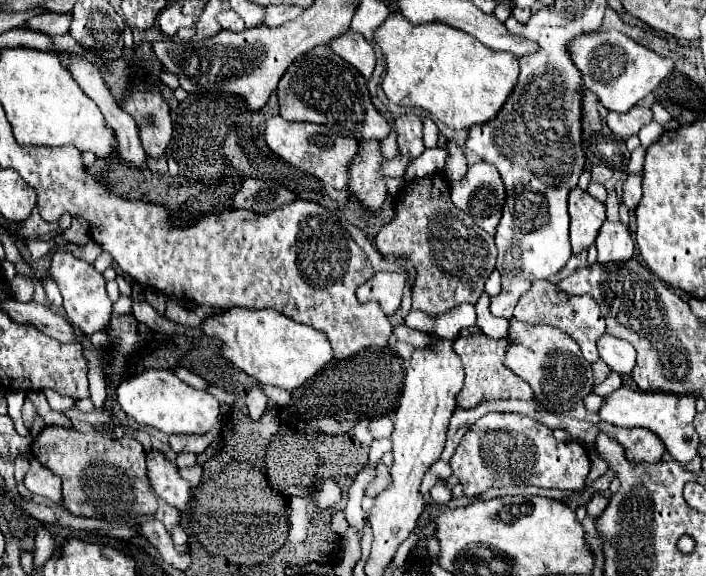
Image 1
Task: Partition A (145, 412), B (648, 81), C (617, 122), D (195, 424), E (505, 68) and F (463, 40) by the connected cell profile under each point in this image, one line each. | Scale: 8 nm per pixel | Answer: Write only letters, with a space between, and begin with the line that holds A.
A D
B
C
E F

